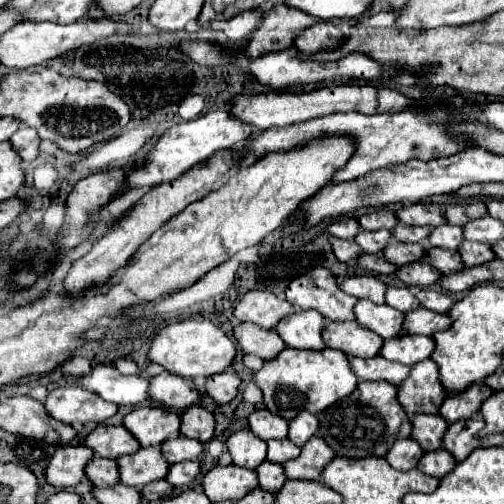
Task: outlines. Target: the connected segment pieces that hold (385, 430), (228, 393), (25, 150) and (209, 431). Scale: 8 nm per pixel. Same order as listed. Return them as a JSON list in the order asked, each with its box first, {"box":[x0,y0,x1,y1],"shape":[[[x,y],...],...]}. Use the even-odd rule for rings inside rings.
[{"box":[317,381,411,457],"shape":[[[361,381],[357,391],[317,413],[317,419],[317,437],[325,439],[337,457],[385,457],[391,445],[411,431],[411,421],[397,403],[397,387],[387,381]]]},{"box":[205,371,241,405],"shape":[[[223,371],[219,375],[207,377],[205,391],[217,405],[223,405],[223,403],[229,403],[231,399],[235,399],[239,383],[241,383],[241,379],[233,371]]]},{"box":[9,127,39,161],"shape":[[[21,127],[11,139],[9,143],[13,143],[13,151],[17,151],[17,155],[21,155],[23,161],[33,161],[37,157],[39,151],[39,137],[37,131],[31,127]]]},{"box":[179,405,215,443],"shape":[[[195,405],[183,411],[181,429],[179,429],[181,435],[207,443],[213,437],[213,429],[215,429],[215,417],[213,413],[205,411],[201,405]]]}]

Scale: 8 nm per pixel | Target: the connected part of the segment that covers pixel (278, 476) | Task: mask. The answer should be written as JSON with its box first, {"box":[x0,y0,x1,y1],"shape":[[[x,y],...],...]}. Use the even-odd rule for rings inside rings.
{"box":[257,463,287,491],"shape":[[[261,463],[257,469],[257,479],[259,479],[259,489],[263,491],[279,491],[279,487],[287,481],[285,473],[283,473],[283,467],[277,465],[277,463]]]}

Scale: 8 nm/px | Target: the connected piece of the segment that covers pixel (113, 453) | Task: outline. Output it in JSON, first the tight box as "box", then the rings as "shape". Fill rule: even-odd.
{"box":[83,425,139,459],"shape":[[[97,425],[85,437],[83,443],[97,457],[107,457],[107,459],[117,459],[119,455],[129,455],[139,449],[139,443],[123,425]]]}

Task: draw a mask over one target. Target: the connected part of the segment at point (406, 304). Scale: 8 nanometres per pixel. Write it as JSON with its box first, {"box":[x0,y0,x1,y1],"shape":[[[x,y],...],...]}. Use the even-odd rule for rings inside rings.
{"box":[385,287,419,313],"shape":[[[387,287],[385,303],[393,309],[403,311],[403,313],[413,311],[413,309],[419,307],[419,301],[415,299],[415,295],[407,287]]]}

